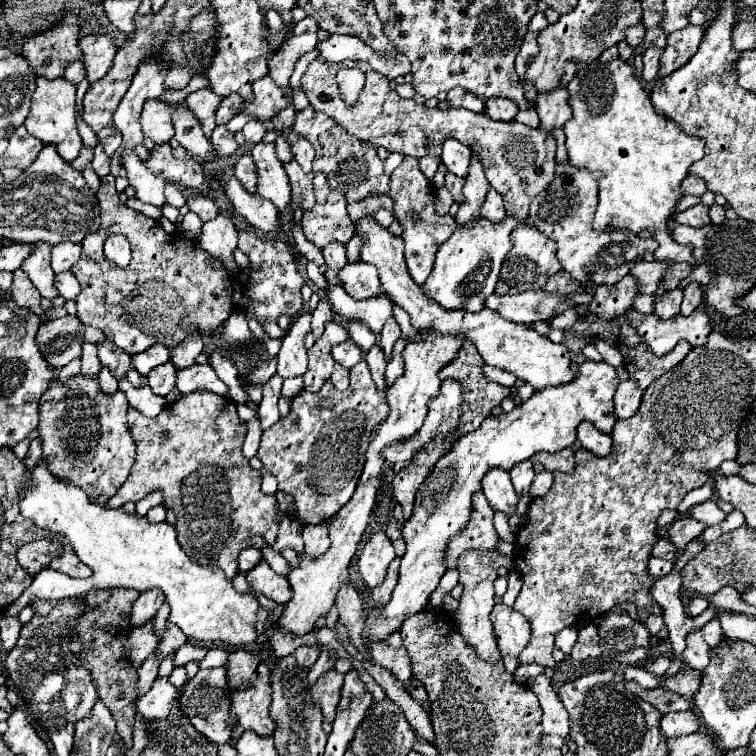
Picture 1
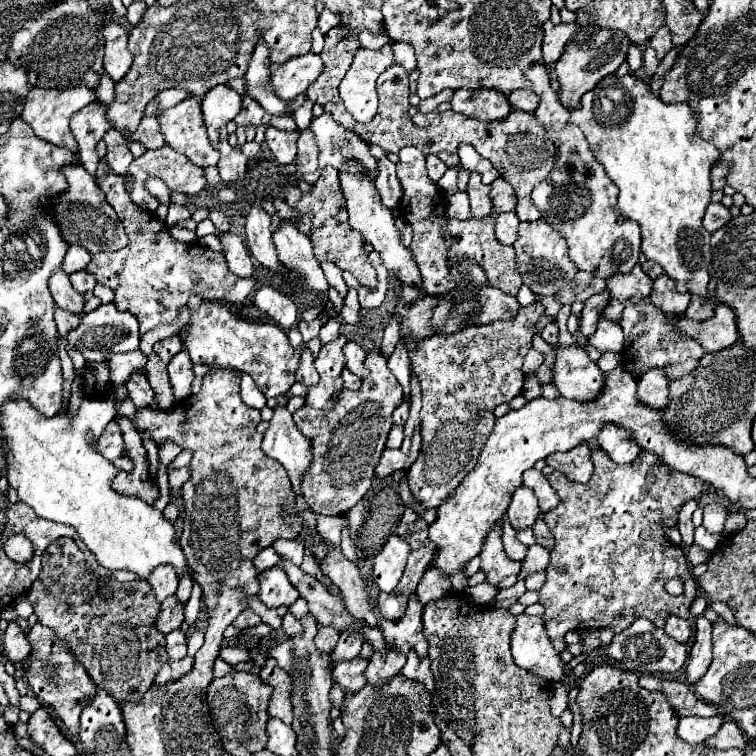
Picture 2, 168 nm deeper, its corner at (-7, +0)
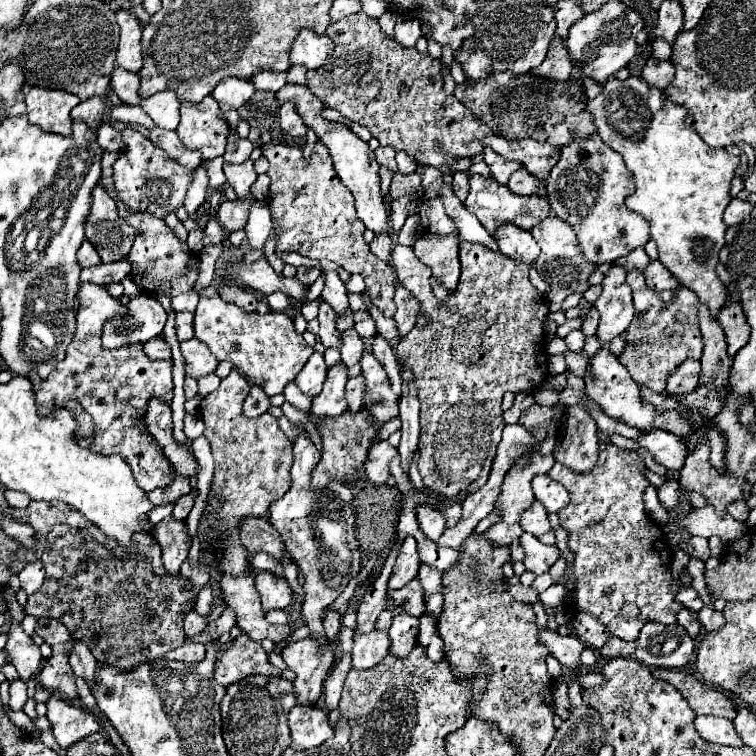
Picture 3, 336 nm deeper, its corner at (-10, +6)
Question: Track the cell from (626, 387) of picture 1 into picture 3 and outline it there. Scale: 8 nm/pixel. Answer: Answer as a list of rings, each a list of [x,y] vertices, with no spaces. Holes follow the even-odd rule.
[[[688,359],[668,377],[666,391],[670,391],[672,395],[690,393],[698,387],[698,381],[700,381],[700,361]]]

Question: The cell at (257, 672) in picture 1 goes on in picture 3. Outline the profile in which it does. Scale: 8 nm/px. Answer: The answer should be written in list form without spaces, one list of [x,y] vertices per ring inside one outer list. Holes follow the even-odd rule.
[[[306,637],[284,647],[282,657],[288,663],[288,669],[296,671],[298,675],[294,681],[294,689],[298,693],[300,705],[314,705],[318,701],[322,683],[326,681],[334,665],[334,647],[334,639],[328,639],[326,647],[322,647],[314,637]]]

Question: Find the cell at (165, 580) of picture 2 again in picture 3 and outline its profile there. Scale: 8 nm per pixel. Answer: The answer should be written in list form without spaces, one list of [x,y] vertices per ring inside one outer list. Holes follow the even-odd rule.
[[[168,515],[164,521],[154,525],[154,537],[162,547],[164,567],[168,569],[170,575],[176,575],[190,551],[190,537],[186,523]]]

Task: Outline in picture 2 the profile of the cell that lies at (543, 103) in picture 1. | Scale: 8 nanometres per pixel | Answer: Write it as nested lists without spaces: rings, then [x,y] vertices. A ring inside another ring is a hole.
[[[601,29],[599,35],[595,37],[595,43],[591,43],[591,47],[571,47],[571,41],[569,41],[563,55],[555,63],[557,81],[561,85],[561,89],[557,91],[557,97],[561,105],[567,109],[579,109],[581,95],[587,93],[591,87],[595,87],[595,83],[605,75],[617,71],[617,67],[625,61],[627,47],[629,47],[627,35],[619,35],[617,31],[611,31],[611,29]]]

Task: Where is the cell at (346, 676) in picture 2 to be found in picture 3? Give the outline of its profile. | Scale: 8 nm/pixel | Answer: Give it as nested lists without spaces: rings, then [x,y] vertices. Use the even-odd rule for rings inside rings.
[[[372,631],[368,635],[356,635],[352,649],[352,667],[370,669],[388,655],[388,649],[390,649],[388,631]]]

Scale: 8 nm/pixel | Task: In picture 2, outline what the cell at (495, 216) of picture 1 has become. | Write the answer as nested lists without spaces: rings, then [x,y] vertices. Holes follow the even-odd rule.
[[[515,211],[509,213],[499,213],[499,217],[495,219],[495,235],[501,243],[505,245],[513,245],[513,241],[517,239],[517,225],[519,225],[519,217]]]

